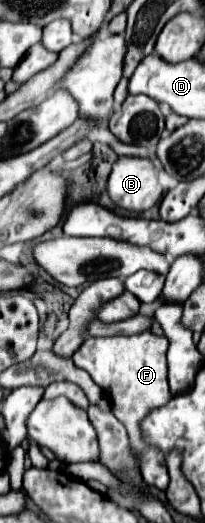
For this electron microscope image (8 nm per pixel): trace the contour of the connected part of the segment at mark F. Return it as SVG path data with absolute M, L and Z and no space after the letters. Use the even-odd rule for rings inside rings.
M146 330L136 336L86 338L72 356L75 365L88 372L92 376L92 380L100 388L106 390L104 394L108 396L108 400L112 404L112 414L126 426L130 446L140 456L142 478L146 480L148 486L154 486L158 490L164 490L168 484L166 460L164 460L162 452L158 452L154 448L146 448L146 444L142 444L138 424L150 410L166 404L172 398L170 388L168 388L166 352L168 352L166 336L154 336L152 332ZM124 368L126 368L126 376L118 376L118 374L124 374Z

